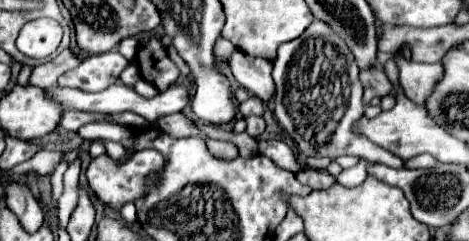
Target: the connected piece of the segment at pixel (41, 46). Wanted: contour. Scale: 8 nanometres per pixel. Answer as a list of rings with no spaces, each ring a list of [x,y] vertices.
[[[36,19],[22,27],[16,47],[26,56],[46,59],[57,50],[62,37],[62,27],[56,21]]]

